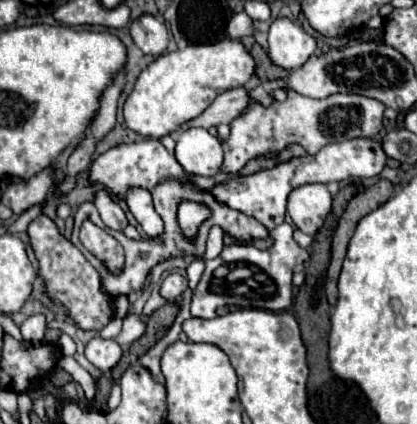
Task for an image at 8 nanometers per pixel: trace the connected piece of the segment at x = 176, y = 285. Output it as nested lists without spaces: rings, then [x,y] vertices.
[[[169,274],[161,284],[161,296],[167,302],[173,302],[187,290],[187,286],[189,286],[187,278],[183,278],[181,274]]]

